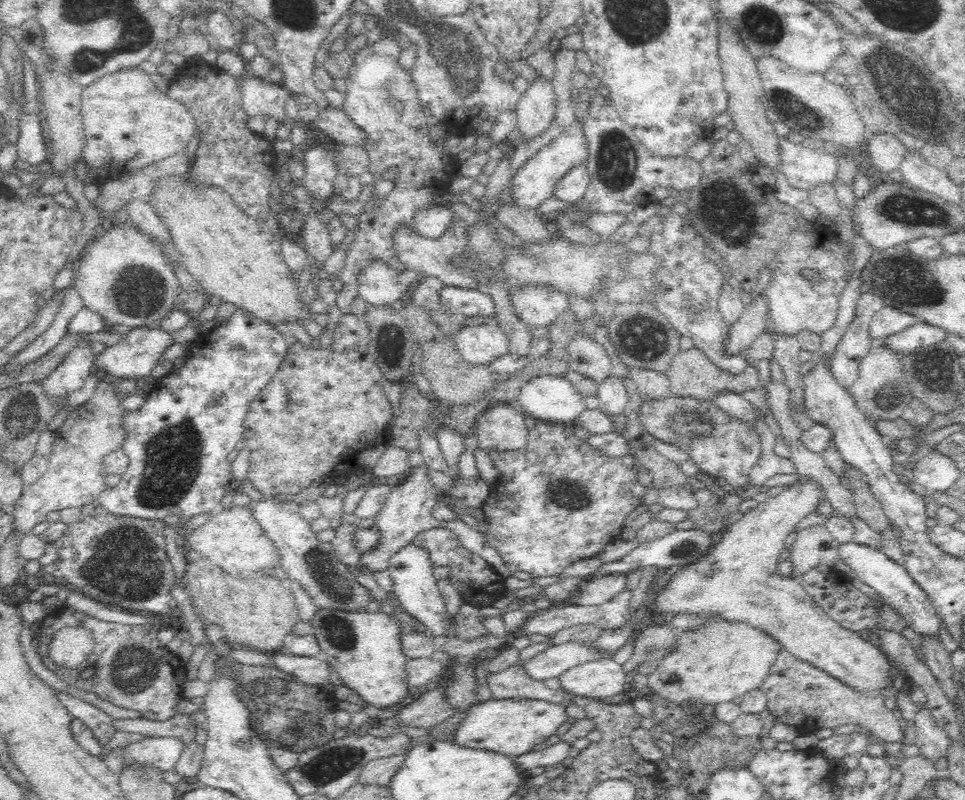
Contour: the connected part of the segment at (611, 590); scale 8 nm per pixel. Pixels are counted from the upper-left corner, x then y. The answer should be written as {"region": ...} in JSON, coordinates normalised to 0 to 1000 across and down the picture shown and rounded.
{"region":[[[633,718],[625,721],[611,721],[600,736],[603,758],[622,758],[632,753],[649,736],[650,718]]]}

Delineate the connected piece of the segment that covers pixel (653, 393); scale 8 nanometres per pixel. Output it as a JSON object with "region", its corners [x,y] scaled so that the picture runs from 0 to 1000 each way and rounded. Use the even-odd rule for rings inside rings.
{"region":[[[657,459],[652,463],[651,471],[659,481],[666,501],[684,500],[695,495],[693,475],[689,466]]]}

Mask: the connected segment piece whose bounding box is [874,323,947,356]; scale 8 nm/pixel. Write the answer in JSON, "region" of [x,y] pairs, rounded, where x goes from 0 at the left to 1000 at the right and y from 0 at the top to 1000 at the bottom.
{"region":[[[949,404],[932,418],[907,426],[906,431],[915,431],[935,445],[979,426],[980,419],[975,410],[966,408],[965,405]]]}

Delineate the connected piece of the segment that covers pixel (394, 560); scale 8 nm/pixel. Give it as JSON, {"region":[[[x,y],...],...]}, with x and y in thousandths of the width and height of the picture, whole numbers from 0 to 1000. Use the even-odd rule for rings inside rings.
{"region":[[[431,678],[421,681],[404,698],[401,714],[408,729],[404,744],[412,763],[423,765],[437,778],[442,786],[441,791],[448,798],[459,796],[465,788],[470,790],[470,774],[461,764],[461,755],[450,721],[450,708],[441,686],[433,684]],[[468,774],[469,779],[466,778]]]}

